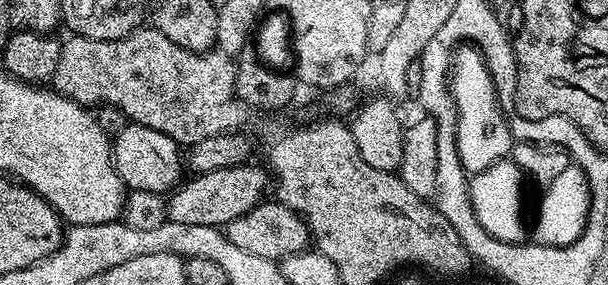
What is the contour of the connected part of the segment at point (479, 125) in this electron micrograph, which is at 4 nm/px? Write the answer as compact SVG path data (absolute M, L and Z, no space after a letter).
M472 44L460 45L454 52L450 69L450 90L458 110L458 154L469 174L478 174L506 159L514 144L510 121L501 109L495 84L478 48Z

